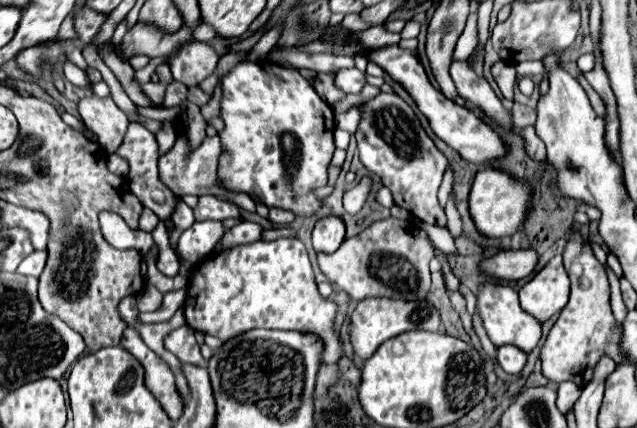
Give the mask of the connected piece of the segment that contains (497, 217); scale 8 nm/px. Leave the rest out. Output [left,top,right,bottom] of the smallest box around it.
[468,169,530,237]

